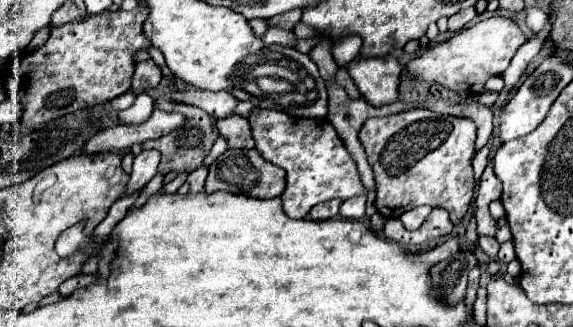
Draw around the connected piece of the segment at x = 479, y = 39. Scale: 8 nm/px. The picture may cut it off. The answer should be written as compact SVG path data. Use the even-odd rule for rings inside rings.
M492 16L488 20L482 20L470 28L454 34L450 40L438 44L436 48L422 52L406 68L416 78L422 78L428 82L436 80L454 92L482 94L486 80L492 76L502 76L510 64L510 58L516 54L516 50L524 42L526 42L526 36L522 34L520 26L512 18Z

